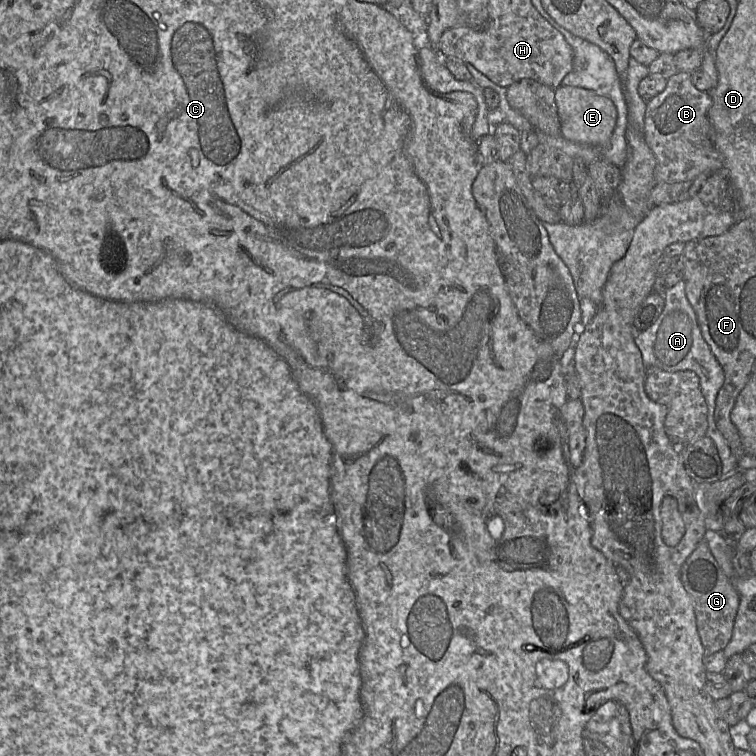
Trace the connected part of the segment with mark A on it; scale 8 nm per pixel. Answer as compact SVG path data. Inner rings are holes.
M683 280L663 294L664 308L656 321L646 330L635 332L634 342L639 349L646 369L657 368L666 372L691 371L699 378L701 393L707 406L708 427L706 437L714 443L720 461L722 475L733 474L739 468L739 461L732 454L727 441L718 431L714 421L716 397L723 385L724 374L704 341L695 311L690 305Z

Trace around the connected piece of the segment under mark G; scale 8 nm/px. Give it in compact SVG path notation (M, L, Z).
M705 539L697 545L683 563L680 580L693 603L697 631L704 649L704 656L723 651L732 636L740 598L730 578L725 575L713 557Z

